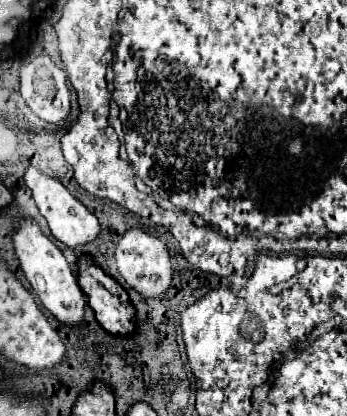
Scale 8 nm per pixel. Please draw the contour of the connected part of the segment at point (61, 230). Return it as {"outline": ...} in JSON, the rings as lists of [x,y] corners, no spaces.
{"outline":[[[30,166],[24,174],[24,180],[26,180],[26,186],[32,190],[32,198],[40,210],[40,214],[46,218],[48,226],[50,226],[50,232],[52,236],[66,244],[68,248],[76,248],[76,246],[82,246],[82,244],[88,244],[88,242],[94,242],[100,234],[100,224],[98,224],[98,218],[82,204],[78,202],[58,180],[42,174],[40,170],[36,170],[34,166]]]}

